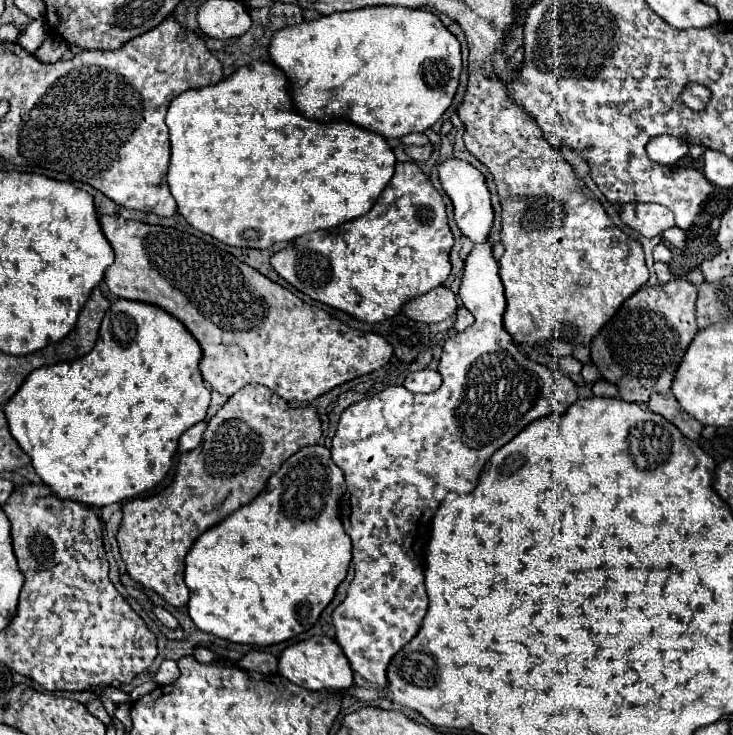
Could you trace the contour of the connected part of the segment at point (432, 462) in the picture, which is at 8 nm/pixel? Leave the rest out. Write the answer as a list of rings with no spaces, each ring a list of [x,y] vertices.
[[[456,156],[440,162],[438,172],[440,184],[454,204],[454,220],[458,228],[474,242],[474,250],[464,260],[460,298],[474,314],[476,322],[462,334],[456,334],[444,342],[438,364],[442,386],[436,392],[412,394],[404,386],[390,386],[366,400],[350,404],[340,416],[340,424],[330,448],[334,464],[346,474],[346,492],[340,500],[340,518],[354,546],[354,580],[348,586],[344,602],[332,612],[336,642],[348,656],[352,670],[380,688],[388,686],[388,662],[392,662],[400,648],[404,648],[408,640],[416,636],[428,608],[420,558],[424,556],[430,540],[434,512],[450,492],[472,492],[488,458],[518,432],[522,432],[530,422],[548,414],[564,414],[566,408],[578,398],[576,386],[566,374],[554,372],[548,366],[532,362],[520,354],[504,328],[504,288],[498,276],[498,262],[492,258],[490,244],[486,244],[494,210],[484,174],[470,162]]]

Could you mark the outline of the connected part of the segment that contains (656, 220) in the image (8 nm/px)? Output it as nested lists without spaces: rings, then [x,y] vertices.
[[[640,202],[626,204],[622,206],[620,220],[646,238],[658,236],[666,228],[674,226],[674,214],[660,204],[640,204]]]

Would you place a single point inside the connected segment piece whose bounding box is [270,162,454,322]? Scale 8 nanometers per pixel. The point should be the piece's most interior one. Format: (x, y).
(370, 267)

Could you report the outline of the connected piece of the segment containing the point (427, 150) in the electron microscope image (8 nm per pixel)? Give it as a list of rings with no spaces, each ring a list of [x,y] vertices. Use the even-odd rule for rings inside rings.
[[[431,143],[426,146],[407,146],[405,149],[406,154],[417,162],[426,161],[430,158],[433,149]]]

